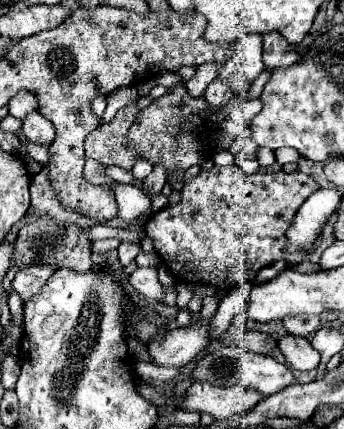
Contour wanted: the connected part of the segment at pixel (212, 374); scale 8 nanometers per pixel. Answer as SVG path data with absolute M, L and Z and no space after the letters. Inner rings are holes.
M228 346L228 348L220 348L212 354L206 354L194 368L192 376L198 380L198 382L208 382L212 386L222 386L222 388L228 388L228 386L234 386L238 382L244 382L248 384L250 388L254 388L256 392L260 392L264 398L266 396L272 396L280 390L284 390L286 386L290 386L294 382L294 376L292 376L292 370L286 366L286 364L280 364L278 360L274 360L272 356L264 356L264 354L254 354L254 352L248 352L248 350L242 350L238 346Z

